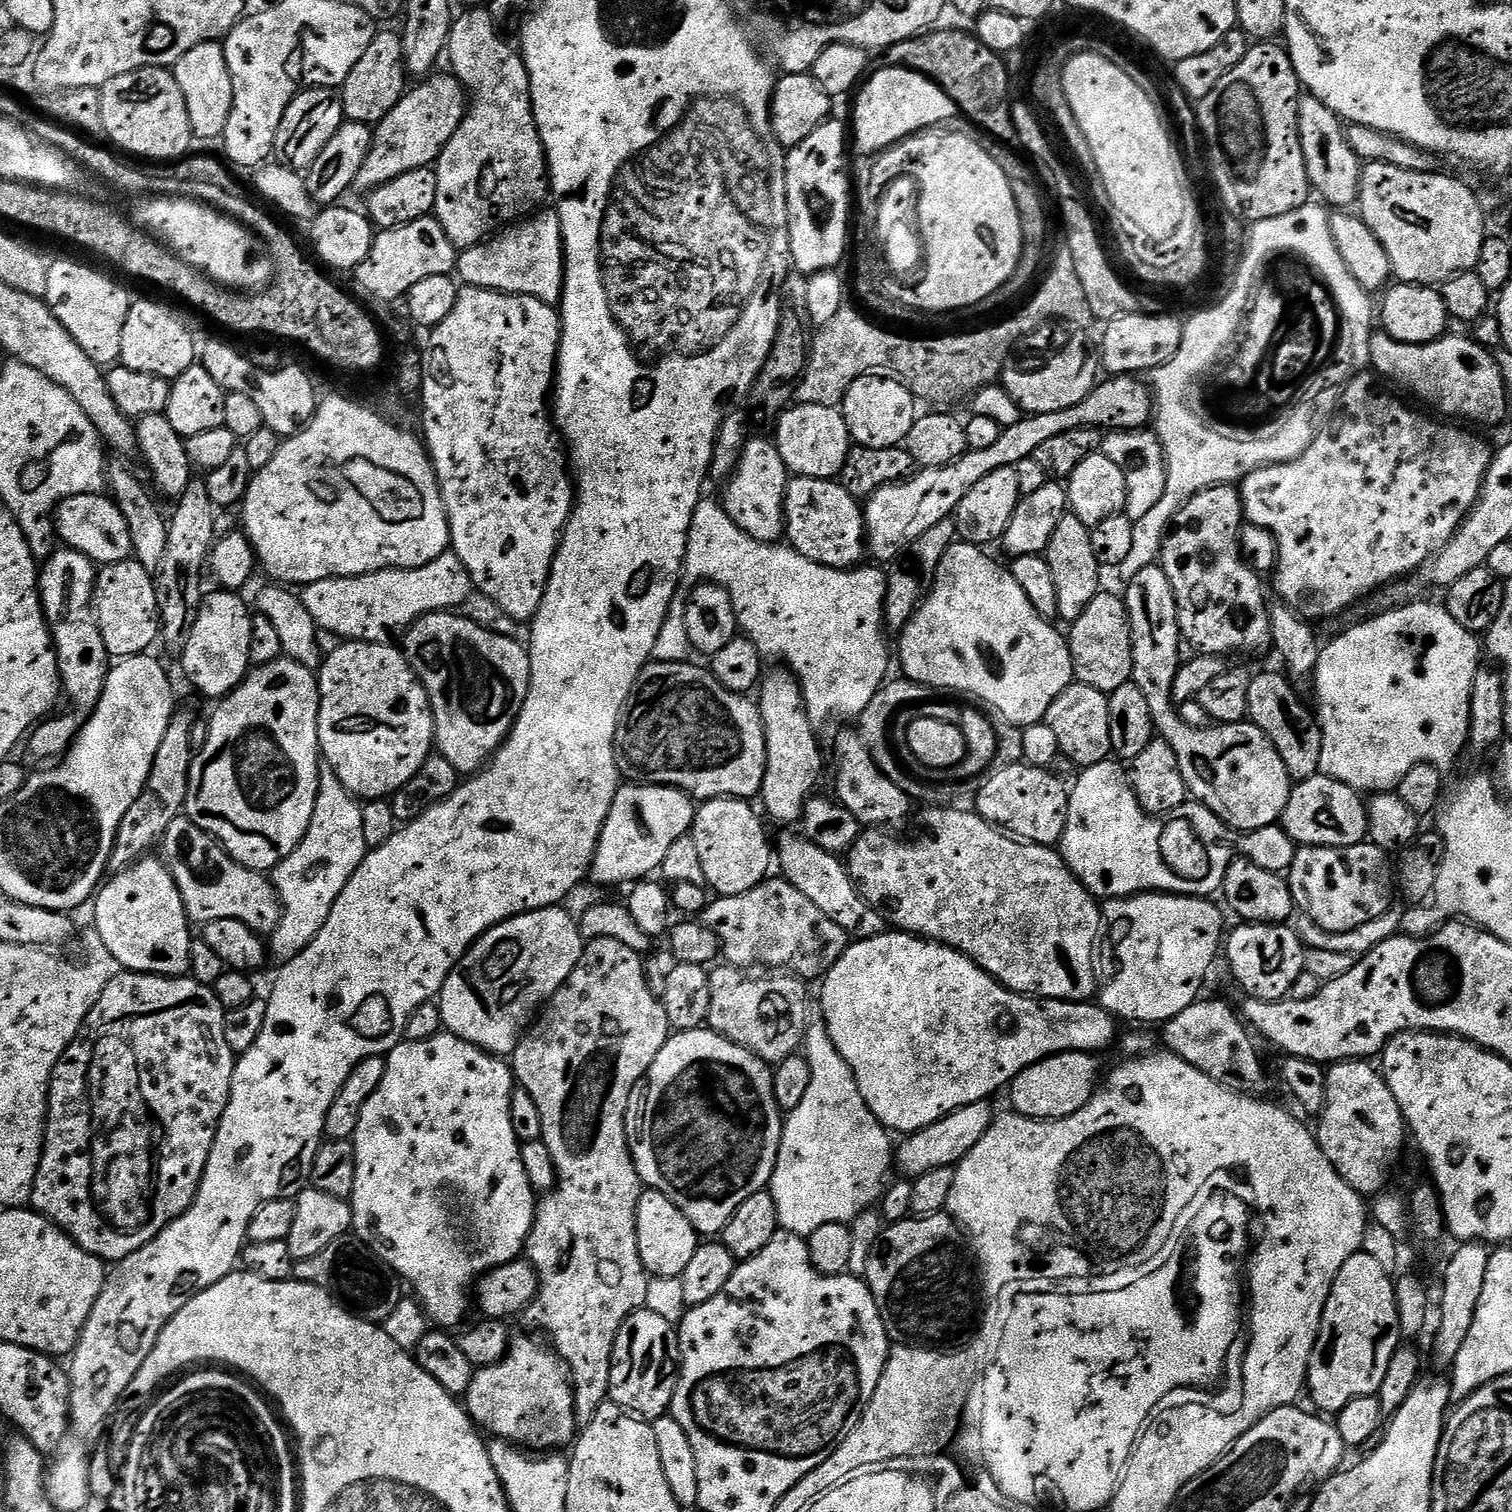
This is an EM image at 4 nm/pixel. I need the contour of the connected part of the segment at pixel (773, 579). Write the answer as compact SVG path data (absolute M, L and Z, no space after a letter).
M702 498L692 515L680 585L654 644L652 660L678 664L693 657L686 629L688 599L697 584L718 584L730 594L739 631L758 646L761 657L788 663L787 671L800 684L813 725L821 726L839 712L860 717L890 676L884 623L887 571L880 566L822 566L791 546L758 542L734 526L719 499L708 499Z

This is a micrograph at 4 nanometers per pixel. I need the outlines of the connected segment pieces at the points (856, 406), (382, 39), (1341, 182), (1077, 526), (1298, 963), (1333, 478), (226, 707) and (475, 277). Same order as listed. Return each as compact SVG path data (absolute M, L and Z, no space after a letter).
M888 374L858 378L844 395L842 411L848 435L861 448L890 448L905 443L918 415L918 401L903 380Z
M377 31L376 37L366 46L366 54L358 58L354 70L346 78L346 82L339 89L340 101L344 107L344 114L348 120L359 124L375 126L379 124L390 110L403 98L406 91L406 69L404 66L404 42L399 31Z
M1310 94L1301 95L1298 134L1302 142L1302 158L1306 162L1306 174L1311 191L1315 195L1317 192L1321 197L1316 196L1333 209L1351 209L1360 198L1362 162L1358 154L1350 150L1348 133L1342 127L1340 117L1336 116L1334 110L1330 110L1330 106L1326 106L1318 98Z
M1065 514L1062 522L1058 522L1058 530L1054 530L1054 538L1050 538L1046 559L1050 571L1054 573L1054 587L1058 590L1059 619L1071 622L1082 618L1086 606L1090 606L1090 602L1094 602L1094 598L1102 590L1102 569L1098 558L1094 558L1092 529L1078 522L1076 516Z
M1250 924L1239 925L1227 933L1226 952L1228 964L1232 967L1232 976L1248 991L1254 1000L1283 1000L1289 995L1304 970L1305 944L1296 936L1295 927L1284 924Z
M1356 374L1356 377L1353 378L1352 381L1349 382L1348 385L1345 386L1344 392L1339 393L1338 396L1338 408L1339 412L1331 419L1331 423L1324 425L1323 428L1317 433L1313 442L1310 443L1310 446L1306 446L1306 450L1304 452L1297 452L1293 455L1292 460L1290 462L1286 462L1285 464L1268 464L1264 468L1259 468L1258 470L1254 470L1250 475L1243 480L1243 482L1239 485L1240 497L1242 498L1242 502L1244 503L1244 519L1249 524L1253 524L1254 526L1262 526L1266 530L1270 530L1270 534L1273 538L1276 539L1276 545L1278 546L1278 558L1276 559L1276 567L1274 569L1274 577L1276 576L1276 592L1281 601L1285 604L1289 604L1291 608L1300 616L1303 616L1305 620L1309 622L1317 622L1316 620L1328 620L1331 616L1336 616L1339 612L1344 612L1347 610L1351 604L1356 604L1359 602L1363 596L1371 597L1373 594L1381 591L1385 586L1391 585L1393 582L1403 581L1404 576L1408 576L1412 571L1417 568L1417 570L1423 569L1425 565L1431 561L1432 557L1436 555L1436 553L1442 551L1447 544L1450 542L1450 538L1456 535L1456 532L1460 528L1460 523L1462 523L1465 518L1468 516L1469 512L1472 511L1473 504L1476 503L1478 497L1480 497L1480 489L1484 486L1484 475L1488 473L1488 468L1492 464L1492 458L1494 455L1493 449L1488 449L1488 444L1484 440L1479 440L1476 436L1471 436L1468 432L1463 432L1460 428L1447 428L1444 424L1435 424L1434 421L1431 420L1428 416L1423 416L1420 412L1415 412L1412 408L1407 408L1406 405L1403 404L1400 400L1395 400L1394 397L1391 396L1388 392L1383 392L1382 389L1376 385L1377 377L1375 375L1369 374L1370 376L1364 376L1368 374Z
M281 658L275 660L261 668L252 668L248 673L248 677L229 696L223 697L213 708L216 709L213 710L212 716L210 715L208 720L209 738L206 740L206 746L192 757L190 782L188 783L188 793L184 803L184 812L188 820L194 822L194 826L198 826L207 836L211 836L213 840L219 842L224 851L234 857L242 866L252 868L255 872L271 873L272 869L278 866L278 862L282 862L287 858L298 846L298 842L302 842L302 838L310 826L310 818L314 814L314 806L318 798L318 786L321 784L322 757L320 754L320 739L318 738L320 685L317 673L292 659Z
M537 210L519 222L513 222L473 248L463 249L456 257L455 275L461 285L485 288L491 292L505 292L508 296L529 296L553 306L559 305L564 295L564 239L560 215L554 210Z

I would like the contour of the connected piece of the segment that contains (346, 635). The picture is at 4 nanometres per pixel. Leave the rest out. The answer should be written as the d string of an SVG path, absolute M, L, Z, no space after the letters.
M449 550L426 566L387 568L365 576L335 576L305 584L299 597L321 633L341 636L339 639L344 642L361 640L386 644L395 641L426 614L459 609L473 591L466 566Z

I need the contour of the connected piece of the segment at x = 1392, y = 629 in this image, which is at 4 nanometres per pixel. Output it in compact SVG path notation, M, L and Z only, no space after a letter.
M1412 604L1393 607L1391 610L1381 611L1380 616L1373 620L1364 620L1361 624L1353 626L1349 632L1333 638L1329 644L1325 643L1320 649L1318 666L1314 673L1314 685L1316 684L1316 704L1314 712L1318 717L1323 730L1322 738L1322 762L1320 772L1323 775L1334 778L1346 786L1355 788L1361 794L1379 794L1399 789L1402 778L1410 774L1410 770L1419 764L1433 764L1441 770L1448 767L1459 758L1468 747L1468 727L1470 726L1470 694L1474 686L1474 674L1482 666L1482 644L1478 641L1477 633L1468 632L1448 613L1447 607L1436 604Z

